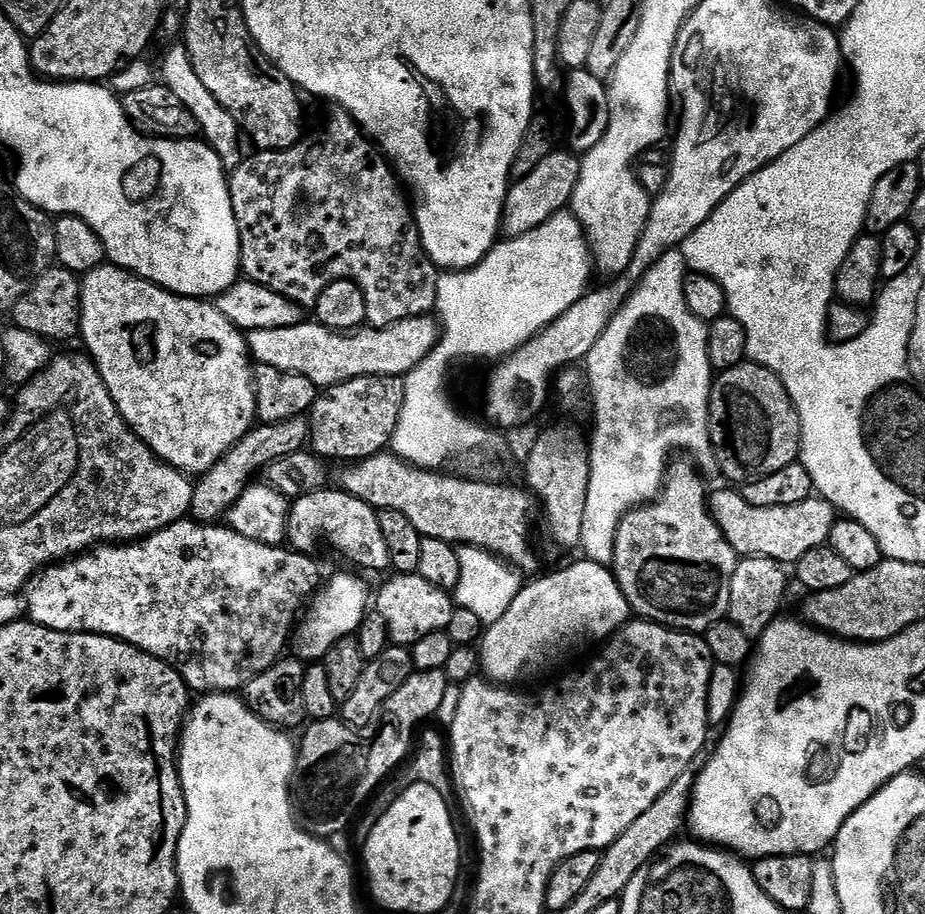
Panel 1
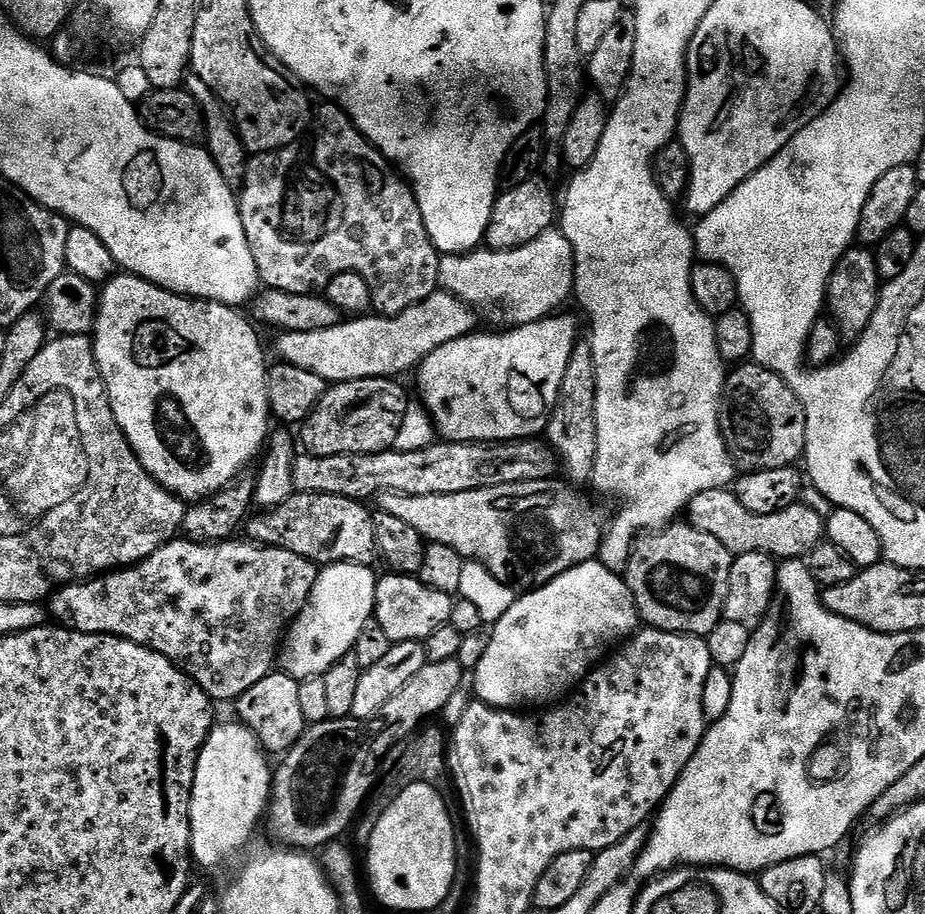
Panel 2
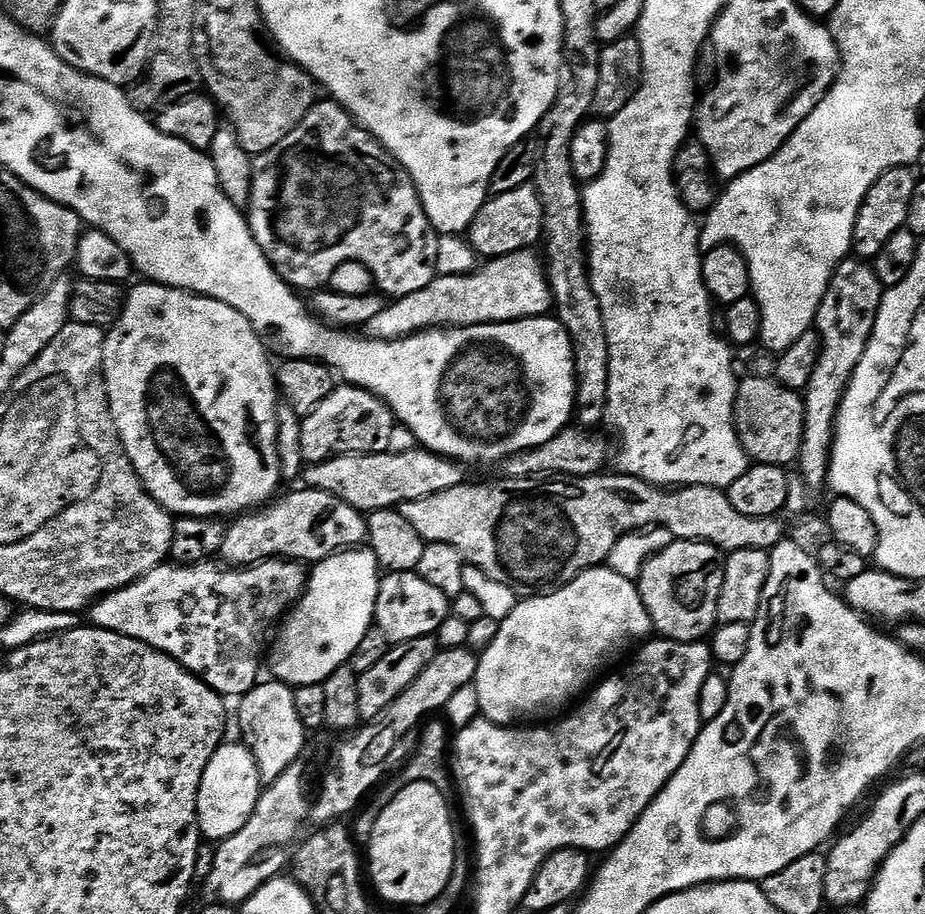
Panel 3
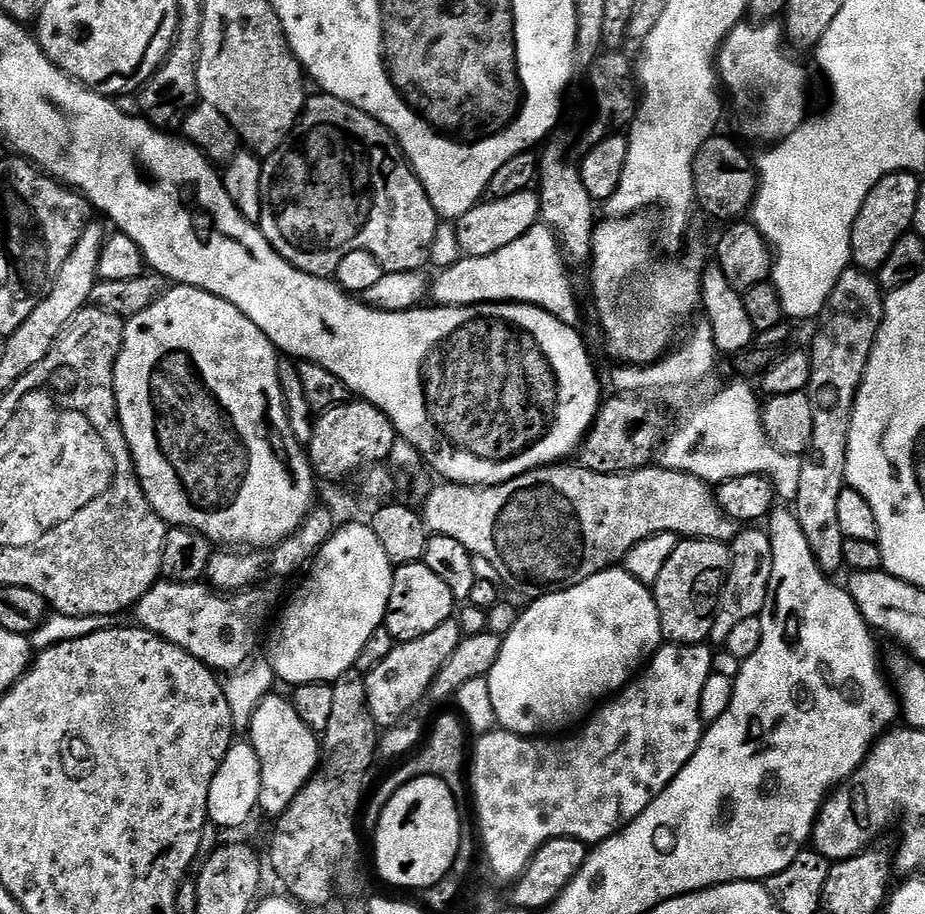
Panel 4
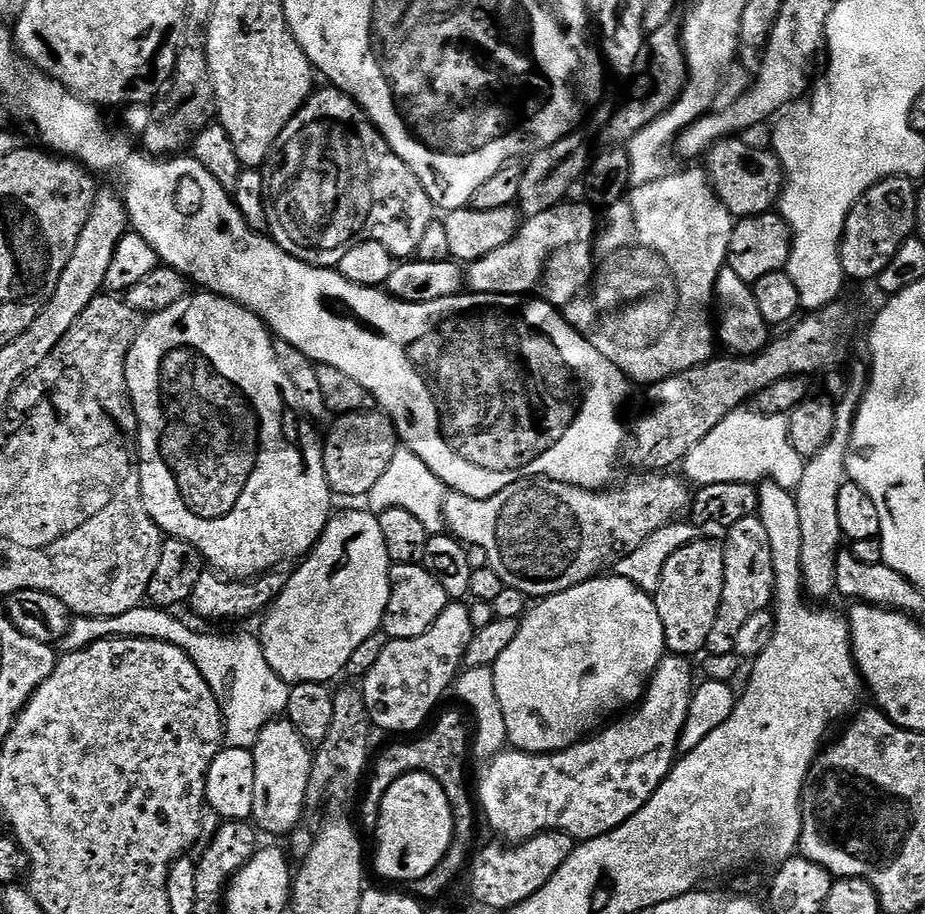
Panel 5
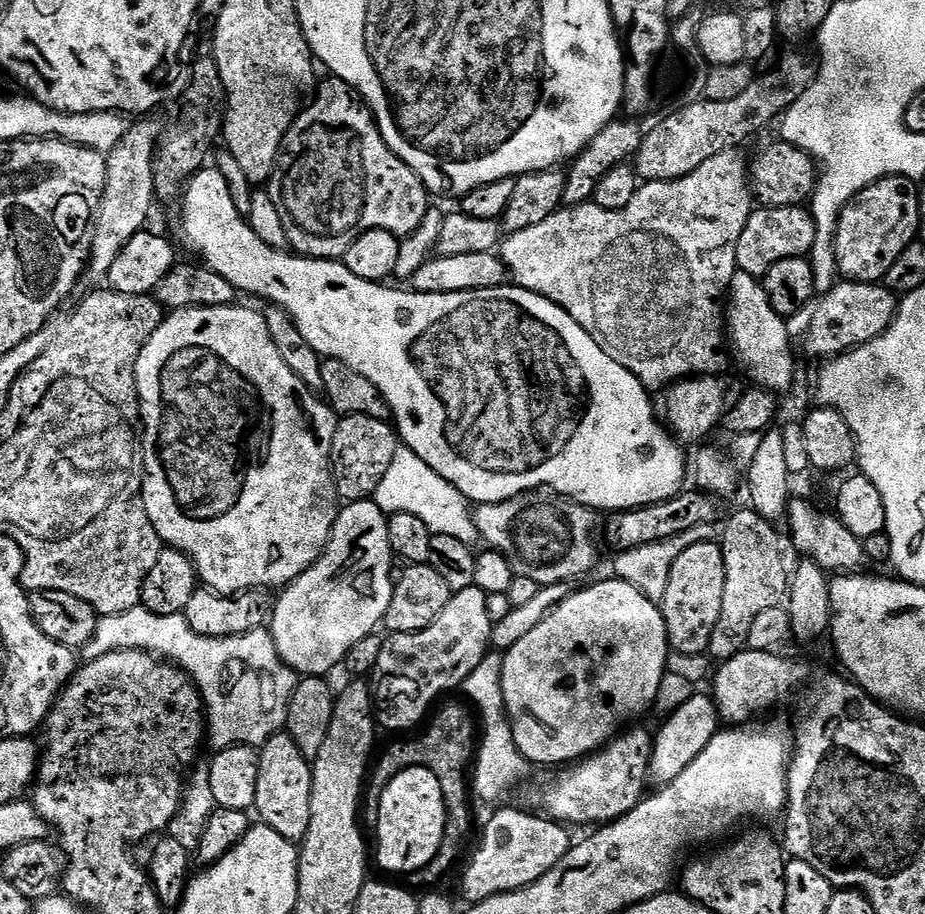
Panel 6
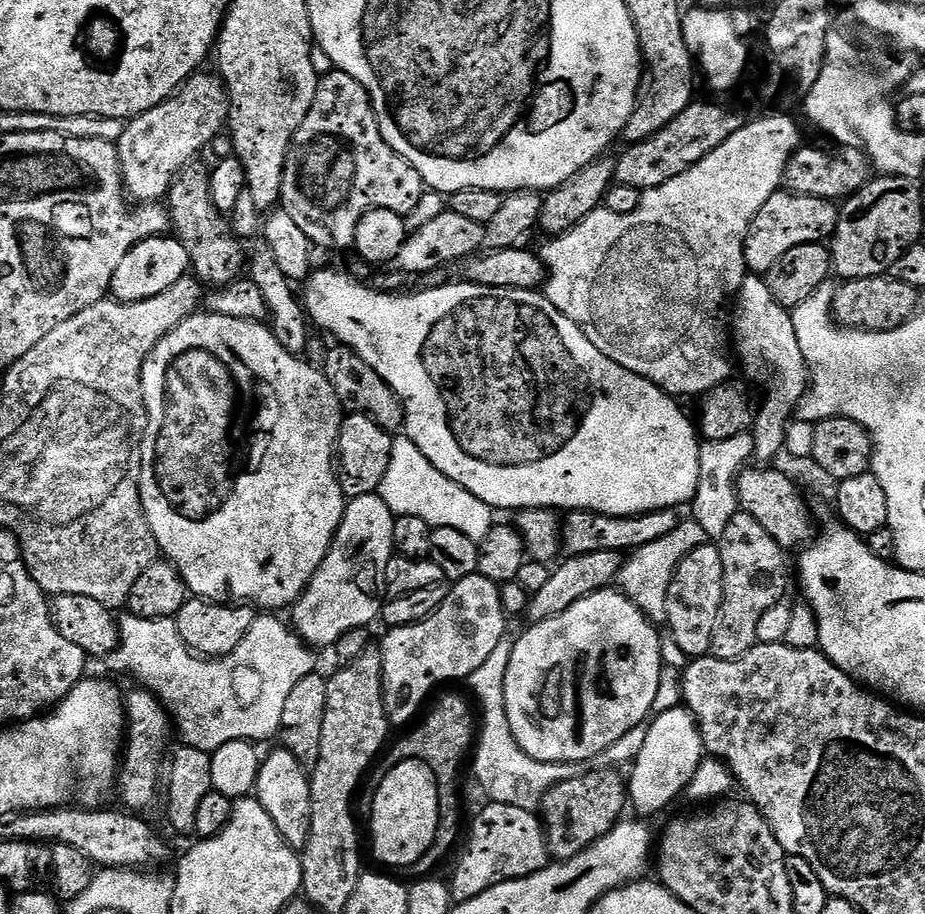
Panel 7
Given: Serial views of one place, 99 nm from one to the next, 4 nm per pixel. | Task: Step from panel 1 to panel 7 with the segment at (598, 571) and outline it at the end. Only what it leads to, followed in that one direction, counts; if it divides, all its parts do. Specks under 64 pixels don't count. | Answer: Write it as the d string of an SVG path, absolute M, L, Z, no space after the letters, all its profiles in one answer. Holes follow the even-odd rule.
M605 590L595 592L570 606L560 616L552 616L549 620L543 620L537 624L528 626L521 636L515 637L513 654L510 656L509 669L506 670L505 678L505 702L506 714L509 715L510 729L521 750L530 758L538 759L543 763L572 763L582 759L592 758L601 754L608 746L622 738L630 730L634 730L642 721L649 719L654 698L657 697L659 672L662 667L660 658L660 637L657 625L652 624L644 617L642 610L634 606L625 598L624 593L619 590Z

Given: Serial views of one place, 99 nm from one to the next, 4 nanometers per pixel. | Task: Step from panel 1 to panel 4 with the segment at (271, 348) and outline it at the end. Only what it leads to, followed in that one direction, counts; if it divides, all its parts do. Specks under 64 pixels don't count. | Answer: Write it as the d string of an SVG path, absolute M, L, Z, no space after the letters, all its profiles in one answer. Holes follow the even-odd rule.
M537 222L522 238L510 242L510 246L482 258L464 256L457 264L443 269L440 277L431 281L430 296L448 310L475 304L532 304L564 324L576 326L580 308L576 305L576 292L568 271L569 265L556 236L543 223Z

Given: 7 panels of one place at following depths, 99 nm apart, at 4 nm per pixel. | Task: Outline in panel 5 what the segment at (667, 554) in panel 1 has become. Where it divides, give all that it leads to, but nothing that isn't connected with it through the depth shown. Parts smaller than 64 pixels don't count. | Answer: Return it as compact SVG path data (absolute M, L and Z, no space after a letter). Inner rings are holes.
M698 538L693 544L682 546L682 550L666 562L654 599L658 618L662 618L664 647L669 653L692 658L695 652L703 653L707 649L710 629L714 627L714 618L718 618L723 585L723 543Z

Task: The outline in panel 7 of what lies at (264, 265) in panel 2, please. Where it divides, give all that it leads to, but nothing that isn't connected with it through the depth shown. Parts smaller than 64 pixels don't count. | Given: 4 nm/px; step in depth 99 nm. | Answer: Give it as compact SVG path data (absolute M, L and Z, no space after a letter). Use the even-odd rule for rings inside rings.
M333 70L326 75L319 77L316 86L316 97L310 106L310 114L306 114L306 122L302 122L302 126L294 134L292 139L292 148L288 152L286 158L286 166L284 167L284 181L282 182L282 190L280 191L279 207L286 214L290 214L290 222L294 222L294 226L298 226L298 230L306 237L310 243L317 249L320 248L348 248L354 238L354 230L358 226L358 222L368 212L393 212L396 216L407 218L414 206L418 206L418 202L423 198L426 191L424 179L418 174L418 170L414 170L414 166L410 166L410 162L406 162L406 158L402 158L386 141L382 138L382 130L378 126L378 118L376 111L372 105L372 100L368 97L367 90L356 81L350 78L350 74Z

